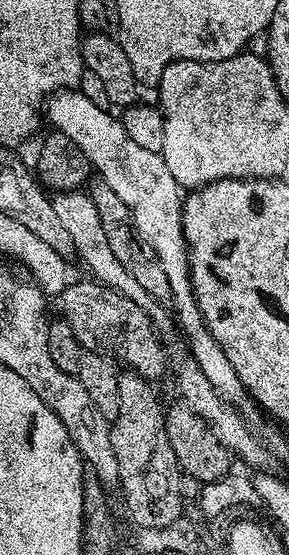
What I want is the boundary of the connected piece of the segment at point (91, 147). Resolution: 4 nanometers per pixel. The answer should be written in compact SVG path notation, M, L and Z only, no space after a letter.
M78 88L58 90L48 96L46 103L47 125L49 122L53 131L70 136L70 140L74 140L78 148L82 148L93 171L102 180L106 180L114 196L118 196L118 200L122 200L122 204L130 208L132 226L138 237L150 244L158 260L162 260L166 280L170 280L170 306L194 360L198 360L198 368L202 368L206 380L210 380L214 392L218 392L224 402L235 408L243 408L242 406L249 405L250 402L248 392L244 389L242 380L238 380L238 374L231 367L230 360L226 360L222 348L210 336L192 291L192 277L188 275L188 246L184 242L180 215L182 187L176 183L174 176L170 176L170 168L166 168L166 160L161 154L141 148L135 140L130 140L119 117L112 113L111 109L103 110L98 108L98 104L90 104L90 100L86 100L86 96Z

